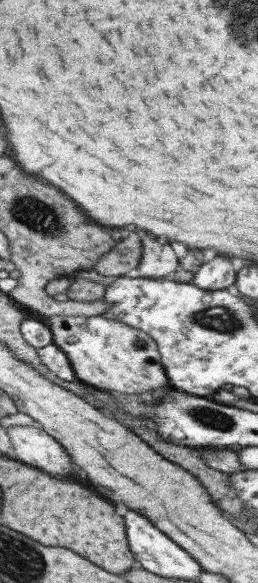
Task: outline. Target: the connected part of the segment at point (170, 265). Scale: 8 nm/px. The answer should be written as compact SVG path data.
M144 235L144 255L136 271L130 271L130 277L166 279L170 278L172 271L176 271L178 259L176 253L170 249L168 243L160 243L150 235Z

